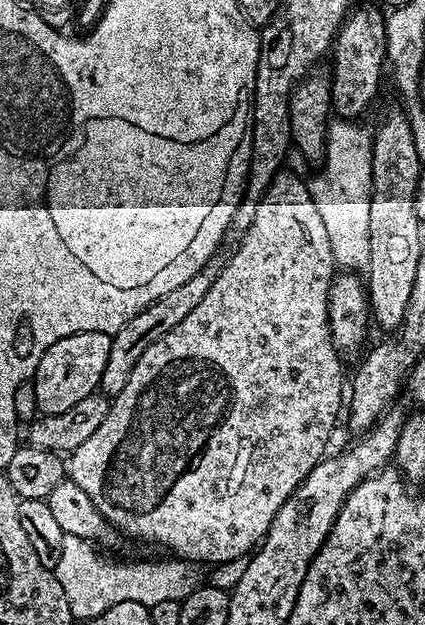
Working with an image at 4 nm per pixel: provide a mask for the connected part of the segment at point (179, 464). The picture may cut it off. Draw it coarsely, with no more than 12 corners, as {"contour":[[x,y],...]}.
{"contour":[[278,173],[68,480],[252,554],[343,413],[335,250]]}

